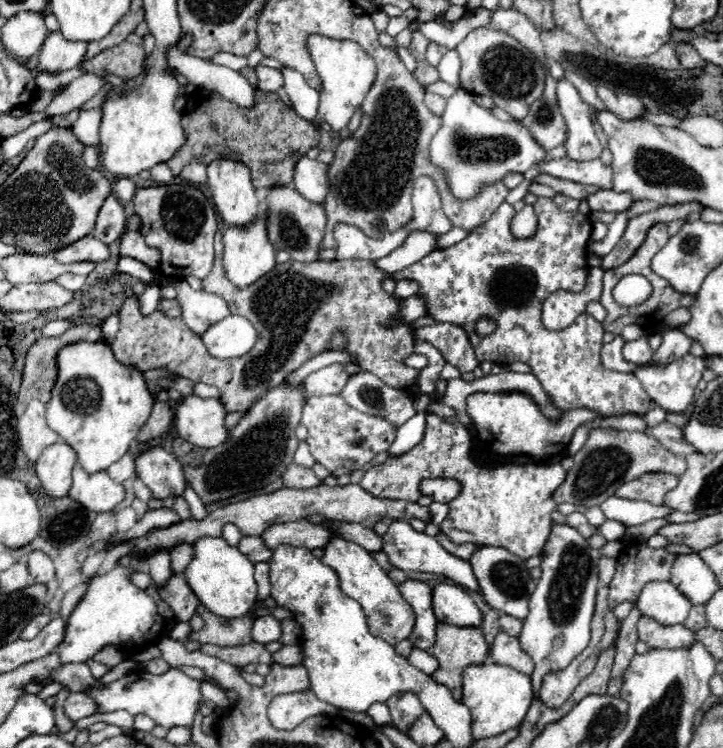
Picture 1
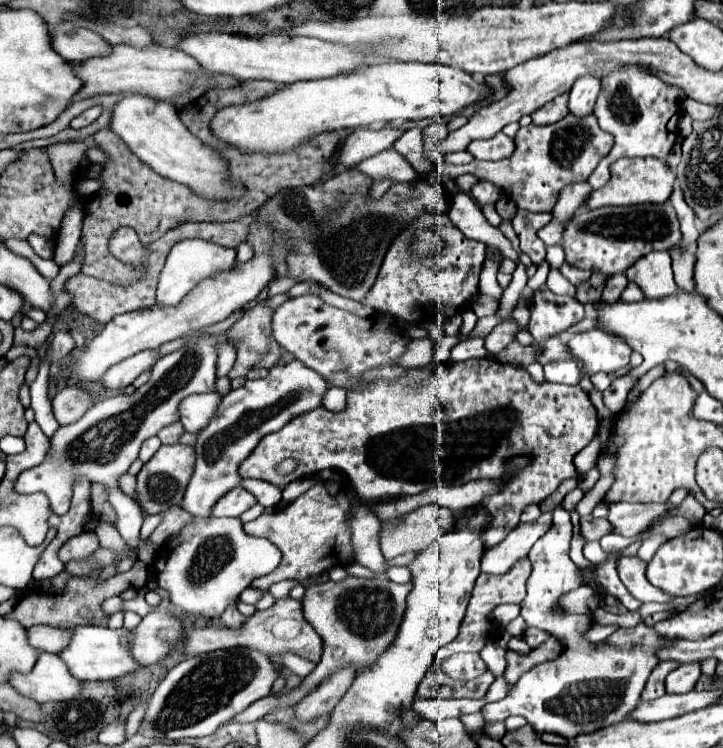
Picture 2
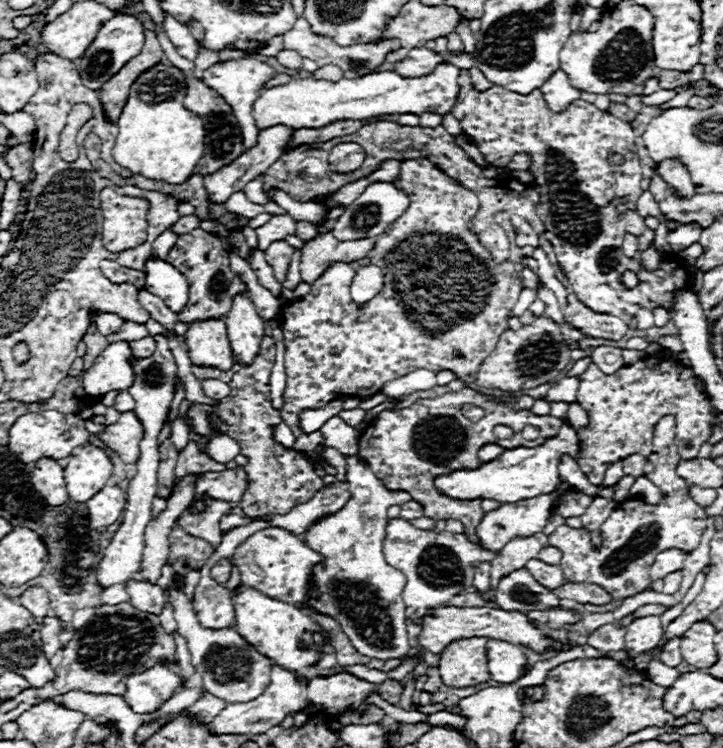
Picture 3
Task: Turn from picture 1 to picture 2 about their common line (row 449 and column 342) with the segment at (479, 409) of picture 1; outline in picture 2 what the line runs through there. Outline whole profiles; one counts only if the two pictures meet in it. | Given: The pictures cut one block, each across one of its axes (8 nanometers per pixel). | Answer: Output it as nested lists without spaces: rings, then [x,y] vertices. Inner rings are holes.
[[[318,480],[316,486],[304,492],[304,502],[290,502],[284,510],[258,516],[246,524],[252,536],[264,536],[282,552],[280,566],[268,576],[256,578],[252,588],[268,590],[280,580],[316,580],[334,566],[348,566],[354,562],[354,546],[350,532],[350,500],[346,490],[334,480]]]

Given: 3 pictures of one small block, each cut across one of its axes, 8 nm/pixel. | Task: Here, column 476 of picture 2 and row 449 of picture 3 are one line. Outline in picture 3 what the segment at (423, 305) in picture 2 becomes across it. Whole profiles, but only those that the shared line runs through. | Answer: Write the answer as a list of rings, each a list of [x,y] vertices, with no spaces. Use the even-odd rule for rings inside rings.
[[[264,336],[262,354],[258,356],[258,360],[254,360],[250,368],[242,368],[232,376],[230,396],[220,400],[220,406],[192,404],[188,412],[192,430],[202,436],[216,436],[216,432],[208,426],[208,418],[206,418],[206,412],[216,412],[228,424],[228,436],[240,444],[240,454],[250,458],[250,462],[244,466],[246,472],[250,472],[250,488],[244,492],[238,504],[248,518],[286,514],[294,506],[308,502],[314,496],[314,492],[318,492],[324,486],[322,478],[314,472],[314,462],[310,458],[302,456],[300,452],[294,452],[292,448],[284,448],[272,438],[272,426],[282,422],[280,412],[272,408],[270,388],[268,388],[270,370],[276,358],[274,348],[276,348],[274,338]]]

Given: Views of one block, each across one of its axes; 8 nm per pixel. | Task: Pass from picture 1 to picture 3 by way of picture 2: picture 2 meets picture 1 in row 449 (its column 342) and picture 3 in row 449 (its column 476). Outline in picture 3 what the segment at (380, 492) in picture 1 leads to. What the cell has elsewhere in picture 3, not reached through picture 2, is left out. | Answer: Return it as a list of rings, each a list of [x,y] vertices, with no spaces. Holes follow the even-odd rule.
[[[464,388],[460,392],[448,392],[438,398],[426,398],[416,400],[412,406],[402,410],[384,410],[380,412],[362,432],[360,436],[360,450],[358,456],[370,464],[370,470],[384,482],[390,490],[406,490],[412,494],[412,498],[422,504],[424,514],[434,520],[448,520],[458,518],[470,540],[478,544],[478,538],[474,536],[474,528],[480,524],[484,512],[480,508],[478,500],[452,500],[448,496],[442,496],[434,488],[434,476],[454,472],[458,468],[478,468],[482,462],[478,460],[476,452],[482,448],[482,444],[498,444],[506,450],[516,446],[528,446],[536,448],[546,438],[552,438],[562,426],[560,418],[552,416],[536,416],[530,410],[512,410],[510,406],[496,402],[494,396],[480,394],[472,388]],[[462,404],[474,404],[484,410],[484,418],[478,422],[470,422],[462,416],[460,408]],[[494,426],[510,426],[514,432],[522,432],[524,426],[536,426],[540,430],[540,436],[536,440],[524,440],[524,438],[496,438]]]

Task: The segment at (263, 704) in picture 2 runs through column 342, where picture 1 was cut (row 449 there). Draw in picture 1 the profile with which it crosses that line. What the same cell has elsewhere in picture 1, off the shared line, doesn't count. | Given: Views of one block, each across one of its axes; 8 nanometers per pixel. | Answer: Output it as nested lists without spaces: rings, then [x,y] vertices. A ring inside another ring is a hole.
[[[592,430],[586,444],[580,448],[580,454],[574,456],[574,466],[568,470],[566,480],[554,492],[554,502],[570,502],[576,506],[600,506],[606,498],[614,496],[616,488],[622,484],[636,480],[646,472],[670,472],[680,476],[686,470],[684,456],[672,454],[662,448],[650,436],[642,432],[624,432],[624,430]]]

